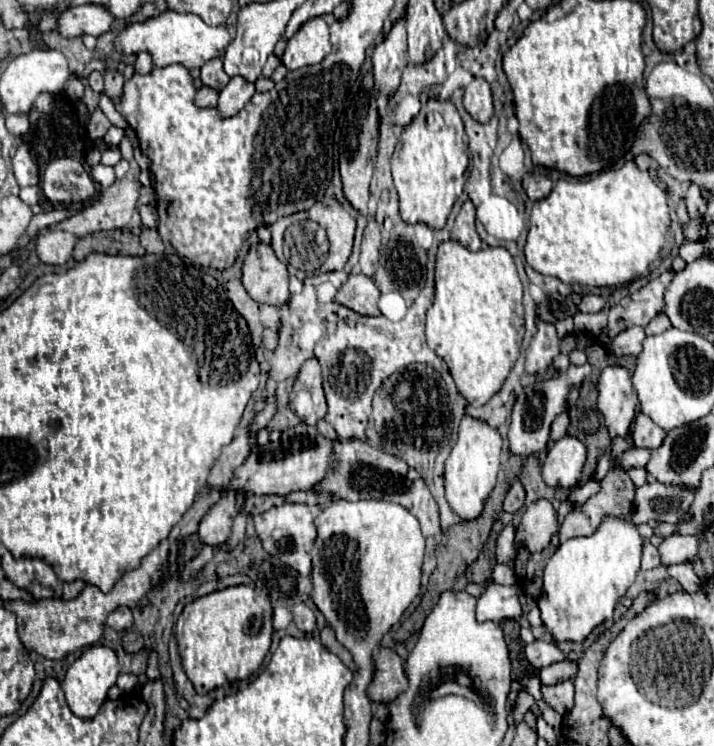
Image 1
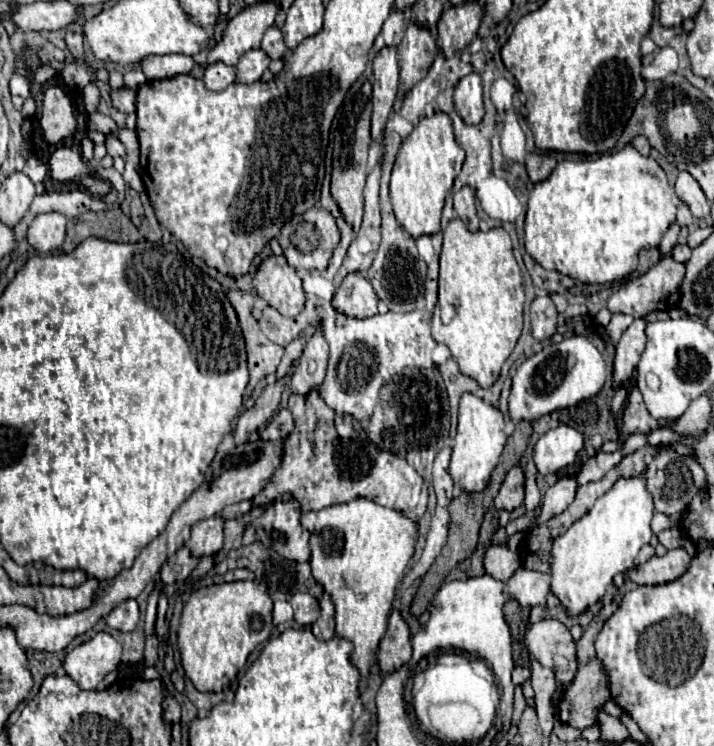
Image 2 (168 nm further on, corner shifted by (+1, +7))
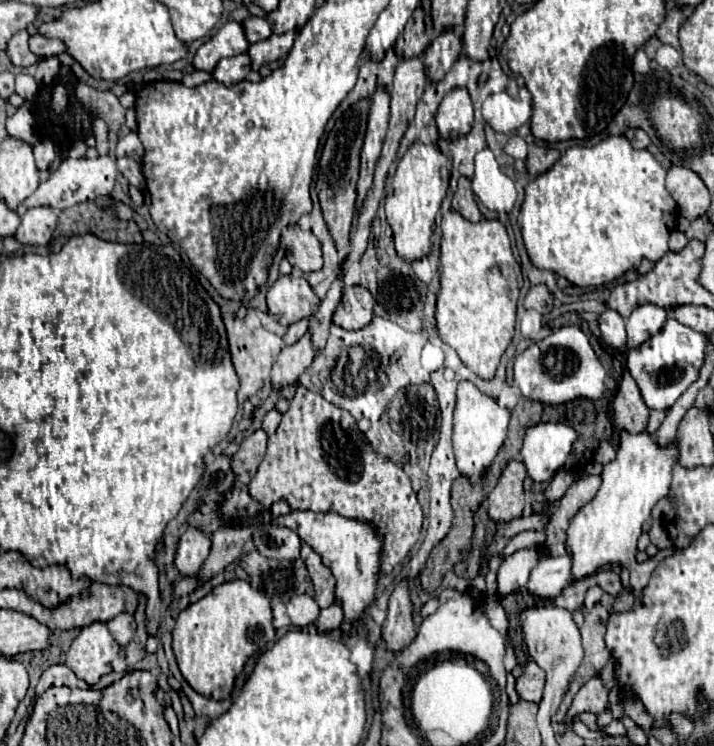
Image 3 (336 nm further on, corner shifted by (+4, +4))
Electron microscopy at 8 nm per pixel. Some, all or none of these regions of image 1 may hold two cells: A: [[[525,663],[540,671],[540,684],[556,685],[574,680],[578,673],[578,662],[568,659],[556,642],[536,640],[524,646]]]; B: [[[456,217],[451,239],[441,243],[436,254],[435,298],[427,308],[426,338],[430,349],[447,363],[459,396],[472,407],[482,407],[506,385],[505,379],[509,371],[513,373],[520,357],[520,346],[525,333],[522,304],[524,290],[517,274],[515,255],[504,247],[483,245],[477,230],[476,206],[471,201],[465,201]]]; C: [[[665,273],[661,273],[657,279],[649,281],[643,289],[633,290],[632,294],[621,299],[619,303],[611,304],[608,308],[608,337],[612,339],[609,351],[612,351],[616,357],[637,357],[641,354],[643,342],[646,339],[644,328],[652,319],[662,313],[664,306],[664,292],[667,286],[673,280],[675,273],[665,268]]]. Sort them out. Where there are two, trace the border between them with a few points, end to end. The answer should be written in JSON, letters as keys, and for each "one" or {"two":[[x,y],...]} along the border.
{"A":{"two":[[566,656],[552,662],[539,670]]},"B":{"two":[[451,238],[458,240],[470,250],[476,251],[483,247]]},"C":{"two":[[643,328],[636,325],[629,326],[612,340]]}}

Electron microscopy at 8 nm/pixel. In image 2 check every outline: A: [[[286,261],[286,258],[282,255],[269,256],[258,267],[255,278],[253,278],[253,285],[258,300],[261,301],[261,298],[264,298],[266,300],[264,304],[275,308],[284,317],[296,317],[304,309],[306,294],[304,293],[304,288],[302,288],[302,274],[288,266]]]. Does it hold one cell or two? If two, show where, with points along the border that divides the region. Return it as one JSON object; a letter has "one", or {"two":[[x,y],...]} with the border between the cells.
{"A":"one"}

